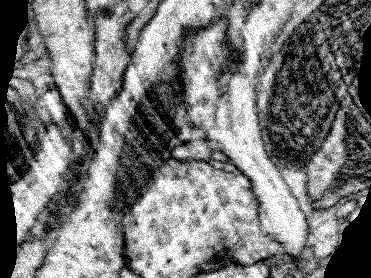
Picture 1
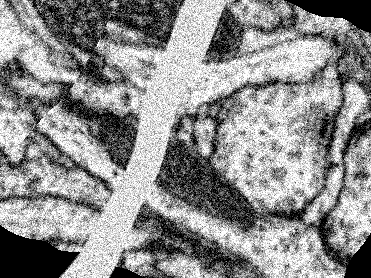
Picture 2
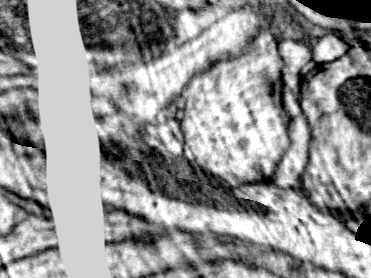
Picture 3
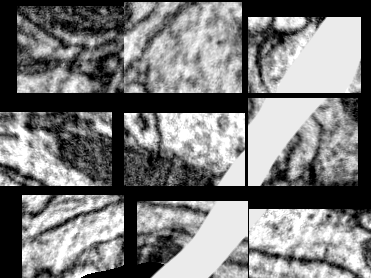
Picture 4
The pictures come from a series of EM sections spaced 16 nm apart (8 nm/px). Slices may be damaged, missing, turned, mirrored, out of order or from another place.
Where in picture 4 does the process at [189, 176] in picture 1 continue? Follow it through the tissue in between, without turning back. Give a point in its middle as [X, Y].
[202, 88]

